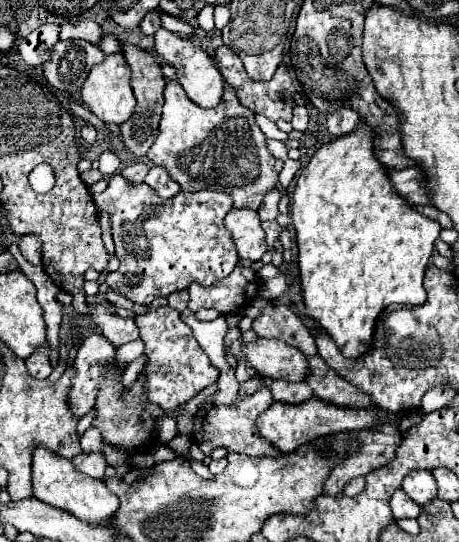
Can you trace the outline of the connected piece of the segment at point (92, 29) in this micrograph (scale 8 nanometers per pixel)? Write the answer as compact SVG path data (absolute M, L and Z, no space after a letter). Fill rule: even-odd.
M82 20L78 24L64 24L62 32L60 32L60 38L66 38L66 40L80 38L80 40L88 40L90 44L96 44L96 46L100 46L102 36L104 36L104 32L94 20Z

